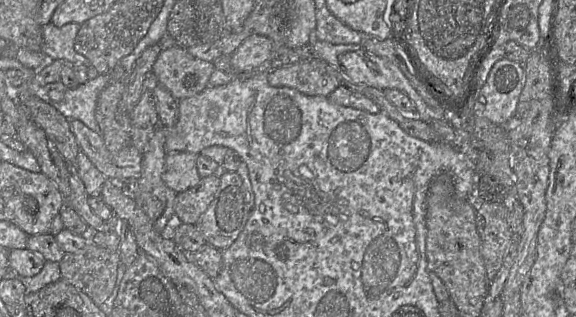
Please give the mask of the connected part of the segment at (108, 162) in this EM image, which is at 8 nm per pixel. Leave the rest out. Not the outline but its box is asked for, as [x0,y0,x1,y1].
[70,120,143,184]

